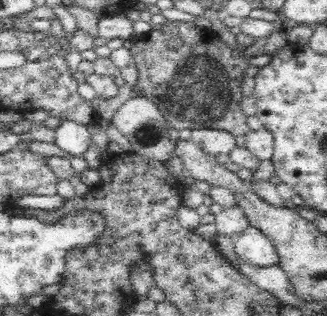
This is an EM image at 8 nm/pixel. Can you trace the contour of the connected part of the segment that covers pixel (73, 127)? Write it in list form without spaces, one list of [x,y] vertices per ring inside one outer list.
[[[62,118],[60,126],[55,129],[55,143],[73,157],[84,157],[86,151],[94,148],[92,134],[86,125],[70,118]]]

